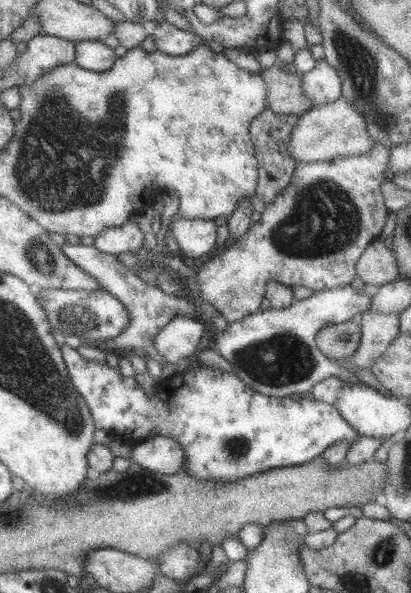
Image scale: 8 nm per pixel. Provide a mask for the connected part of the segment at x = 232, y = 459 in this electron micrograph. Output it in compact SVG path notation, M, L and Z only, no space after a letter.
M67 344L62 345L62 352L71 373L71 380L87 400L98 429L105 429L109 435L122 439L170 437L180 444L184 455L182 471L195 479L233 483L273 468L301 465L321 456L323 450L335 442L347 440L351 443L355 438L359 438L355 429L341 417L334 405L315 401L308 395L301 396L297 401L289 396L265 396L245 385L230 372L221 372L206 366L189 368L169 381L167 391L157 390L154 396L150 396L143 392L135 379L123 377L123 373L111 367L109 363L88 360L79 353L78 348L69 347Z

